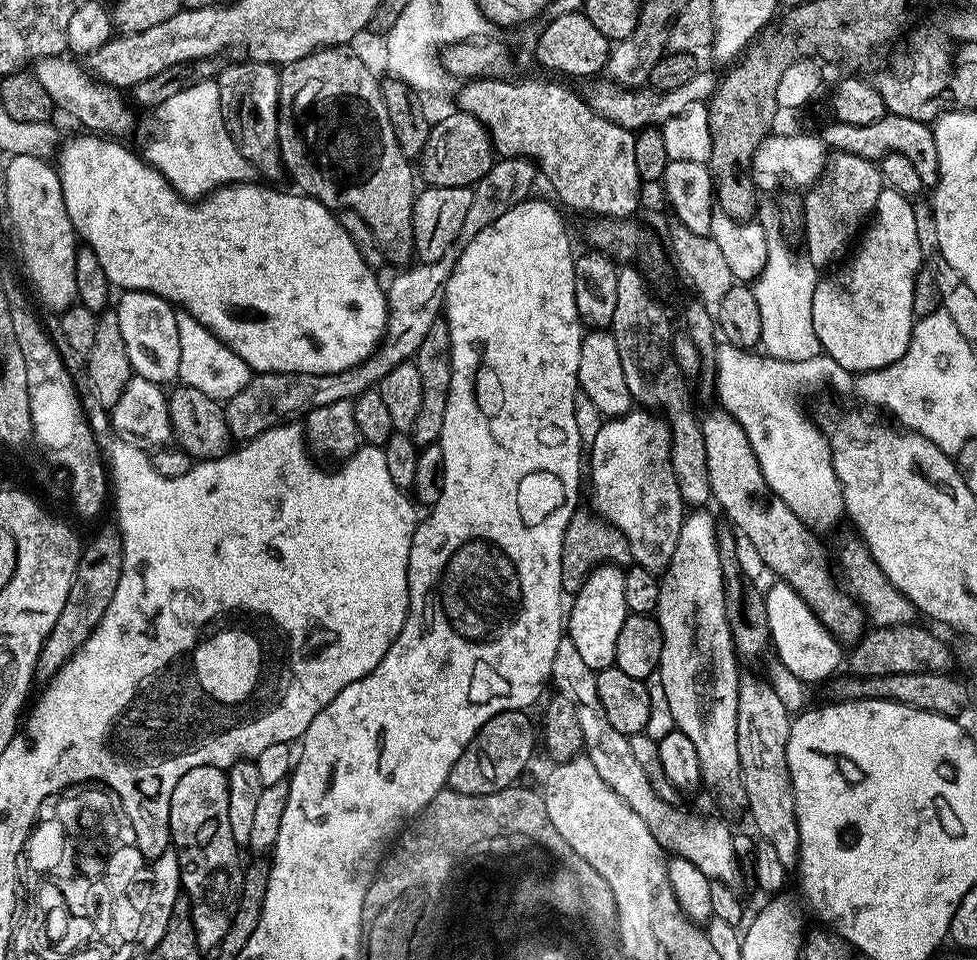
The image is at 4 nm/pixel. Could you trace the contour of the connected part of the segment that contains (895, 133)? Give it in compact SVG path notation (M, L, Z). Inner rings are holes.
M886 114L866 126L831 123L825 126L824 132L822 131L822 139L829 149L849 152L873 162L879 162L883 156L889 156L891 152L897 152L910 158L910 163L914 165L914 170L918 170L918 178L922 178L925 189L931 190L936 187L940 177L938 146L934 146L934 134L925 121Z

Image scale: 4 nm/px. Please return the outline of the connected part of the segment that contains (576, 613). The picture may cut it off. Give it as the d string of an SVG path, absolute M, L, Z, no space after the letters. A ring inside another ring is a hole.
M601 564L586 578L582 590L578 590L571 597L570 611L566 616L566 636L573 640L579 655L595 673L603 668L611 668L616 663L616 647L618 646L618 633L622 630L622 622L630 614L626 606L625 569L614 564Z

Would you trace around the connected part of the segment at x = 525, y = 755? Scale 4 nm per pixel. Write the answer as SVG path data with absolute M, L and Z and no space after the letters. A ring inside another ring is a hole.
M527 711L503 712L494 714L476 737L462 750L462 758L454 762L448 775L447 787L458 794L481 796L506 790L517 783L516 780L528 768L532 760L532 751L538 748L538 728L532 725Z

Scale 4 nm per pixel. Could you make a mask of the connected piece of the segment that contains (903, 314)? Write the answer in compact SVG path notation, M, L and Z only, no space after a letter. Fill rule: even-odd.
M885 186L876 203L874 219L863 233L864 241L863 236L859 241L860 249L858 244L851 253L852 261L845 268L837 267L833 276L816 281L814 334L818 334L823 355L834 358L850 374L890 366L910 346L915 278L922 267L916 229L913 201Z

